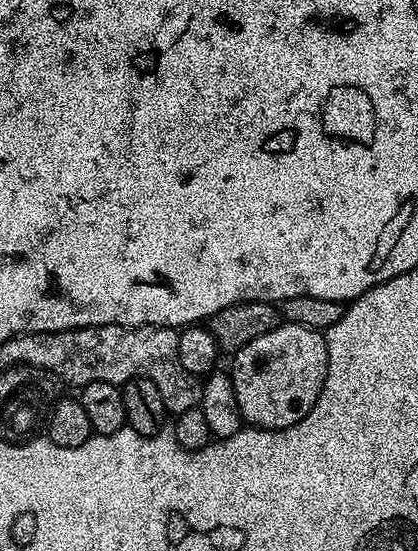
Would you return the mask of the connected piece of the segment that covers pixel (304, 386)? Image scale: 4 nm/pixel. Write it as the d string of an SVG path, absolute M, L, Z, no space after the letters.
M282 322L280 327L271 329L271 333L255 337L255 341L243 345L243 349L239 349L232 359L231 374L235 385L235 401L239 401L241 418L246 424L262 429L282 431L284 427L303 421L303 417L311 413L327 377L327 345L324 334L294 323Z

